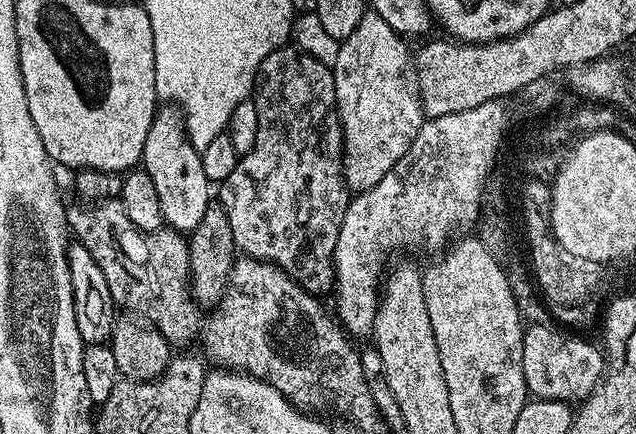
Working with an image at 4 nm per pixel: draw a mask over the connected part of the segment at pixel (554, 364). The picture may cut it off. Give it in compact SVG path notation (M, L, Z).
M544 323L525 326L522 341L522 373L526 377L529 396L537 399L561 399L569 405L588 398L596 389L604 374L604 353L588 339L580 335L571 335L571 330L561 329L559 326L547 327Z

